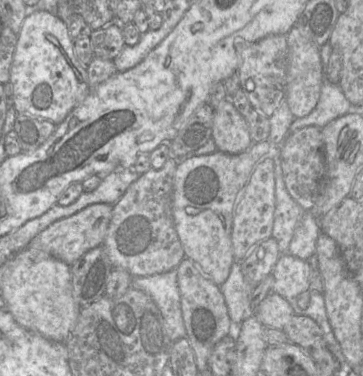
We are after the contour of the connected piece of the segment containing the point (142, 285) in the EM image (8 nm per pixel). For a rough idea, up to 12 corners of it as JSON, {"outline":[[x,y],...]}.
{"outline":[[176,269],[132,276],[172,342],[187,336]]}

